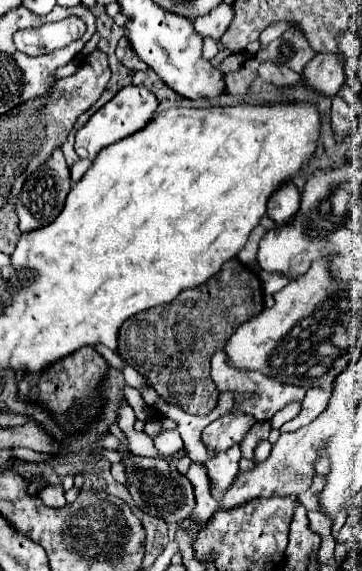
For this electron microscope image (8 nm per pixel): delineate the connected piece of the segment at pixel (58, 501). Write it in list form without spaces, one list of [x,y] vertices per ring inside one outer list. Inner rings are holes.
[[[47,485],[41,493],[39,493],[41,501],[47,505],[47,507],[63,507],[65,505],[65,495],[63,495],[63,489],[61,485]]]

